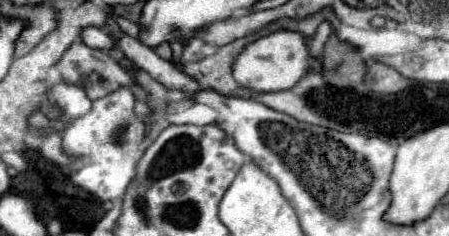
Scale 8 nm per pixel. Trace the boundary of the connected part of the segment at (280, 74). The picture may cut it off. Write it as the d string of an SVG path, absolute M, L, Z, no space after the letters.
M278 29L246 45L246 49L242 49L242 53L238 55L238 61L234 61L232 73L238 85L248 87L252 91L258 91L258 93L286 91L286 89L292 89L308 73L322 75L322 59L310 53L308 41L306 37L302 37L302 33Z

